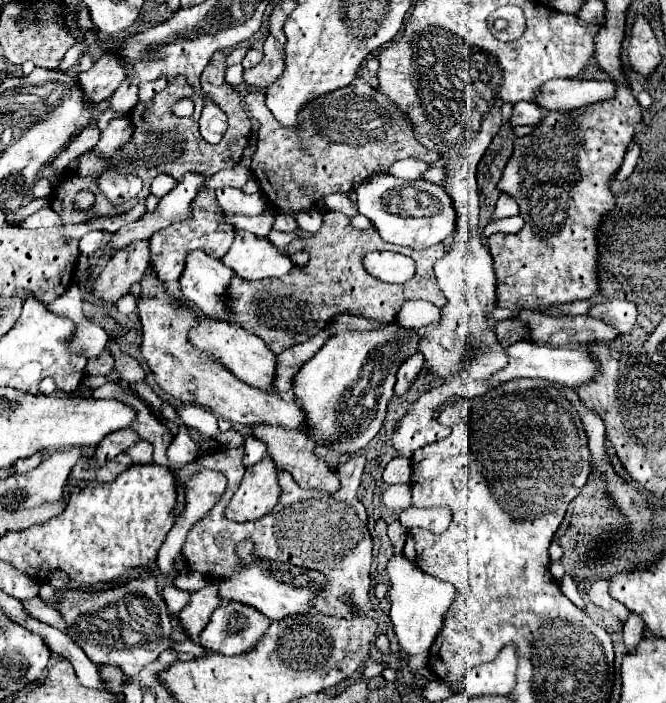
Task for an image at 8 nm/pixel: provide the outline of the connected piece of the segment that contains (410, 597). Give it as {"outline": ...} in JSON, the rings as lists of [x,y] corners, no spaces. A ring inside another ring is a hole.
{"outline":[[[391,556],[387,574],[389,574],[389,584],[391,584],[389,616],[393,622],[395,636],[401,644],[401,648],[407,652],[407,668],[411,674],[415,674],[427,666],[429,648],[433,646],[437,632],[441,632],[441,628],[443,628],[445,612],[449,610],[449,606],[453,604],[453,598],[455,598],[455,588],[445,580],[437,580],[437,578],[421,572],[405,556]]]}

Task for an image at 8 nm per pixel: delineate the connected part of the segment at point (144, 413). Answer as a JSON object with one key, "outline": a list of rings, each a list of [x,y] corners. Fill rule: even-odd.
{"outline":[[[119,394],[117,400],[125,402],[125,404],[131,404],[135,410],[137,410],[137,424],[133,424],[133,430],[147,442],[151,442],[155,446],[155,452],[153,452],[153,460],[159,462],[159,464],[165,464],[169,466],[169,458],[167,458],[167,448],[169,444],[173,442],[173,432],[157,418],[153,416],[153,412],[149,412],[149,408],[137,400],[137,398],[131,398],[127,394]]]}

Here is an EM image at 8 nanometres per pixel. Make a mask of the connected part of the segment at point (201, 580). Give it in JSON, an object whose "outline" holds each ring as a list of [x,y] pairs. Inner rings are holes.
{"outline":[[[183,570],[183,572],[181,572],[181,578],[175,580],[175,586],[177,586],[177,588],[183,588],[183,590],[189,590],[189,592],[197,592],[197,590],[205,588],[207,582],[209,582],[209,580],[207,580],[205,576],[201,576],[201,574],[197,574],[197,572]]]}

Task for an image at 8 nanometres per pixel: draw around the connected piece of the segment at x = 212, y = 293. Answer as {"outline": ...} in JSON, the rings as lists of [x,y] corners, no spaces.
{"outline":[[[195,250],[187,256],[179,284],[185,300],[197,306],[201,316],[227,320],[233,312],[229,312],[229,296],[225,296],[225,288],[229,288],[229,280],[233,280],[233,276],[235,272],[231,268],[205,252]]]}

